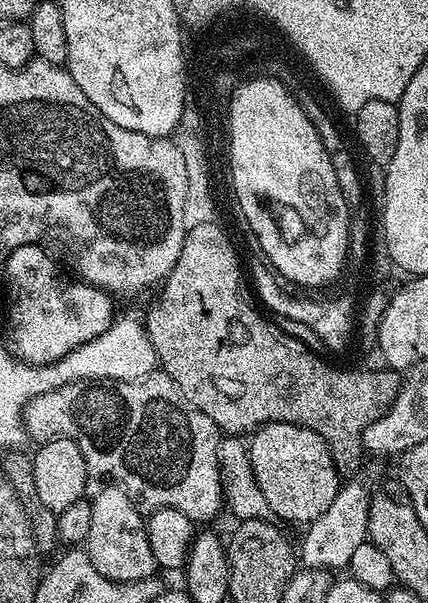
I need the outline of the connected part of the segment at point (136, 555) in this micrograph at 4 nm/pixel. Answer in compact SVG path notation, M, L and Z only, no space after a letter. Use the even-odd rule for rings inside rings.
M104 485L90 502L90 533L86 540L86 552L94 568L103 577L115 582L138 582L157 574L154 553L150 553L148 528L141 508L133 503L132 498L122 487Z

